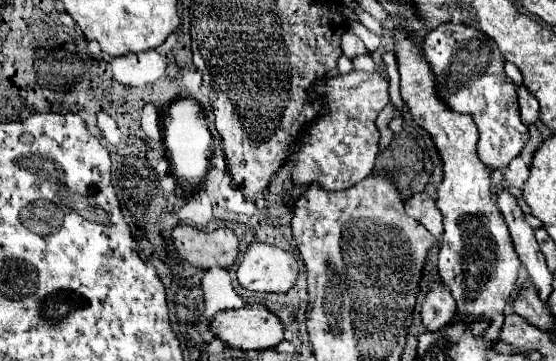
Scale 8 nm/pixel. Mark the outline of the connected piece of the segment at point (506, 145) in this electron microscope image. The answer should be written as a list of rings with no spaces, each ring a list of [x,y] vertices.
[[[444,24],[426,34],[422,44],[426,62],[432,68],[436,94],[440,100],[458,114],[470,114],[478,128],[478,158],[488,170],[506,168],[524,148],[528,140],[528,126],[520,120],[516,102],[516,86],[504,74],[504,56],[498,46],[482,32],[462,26]]]

